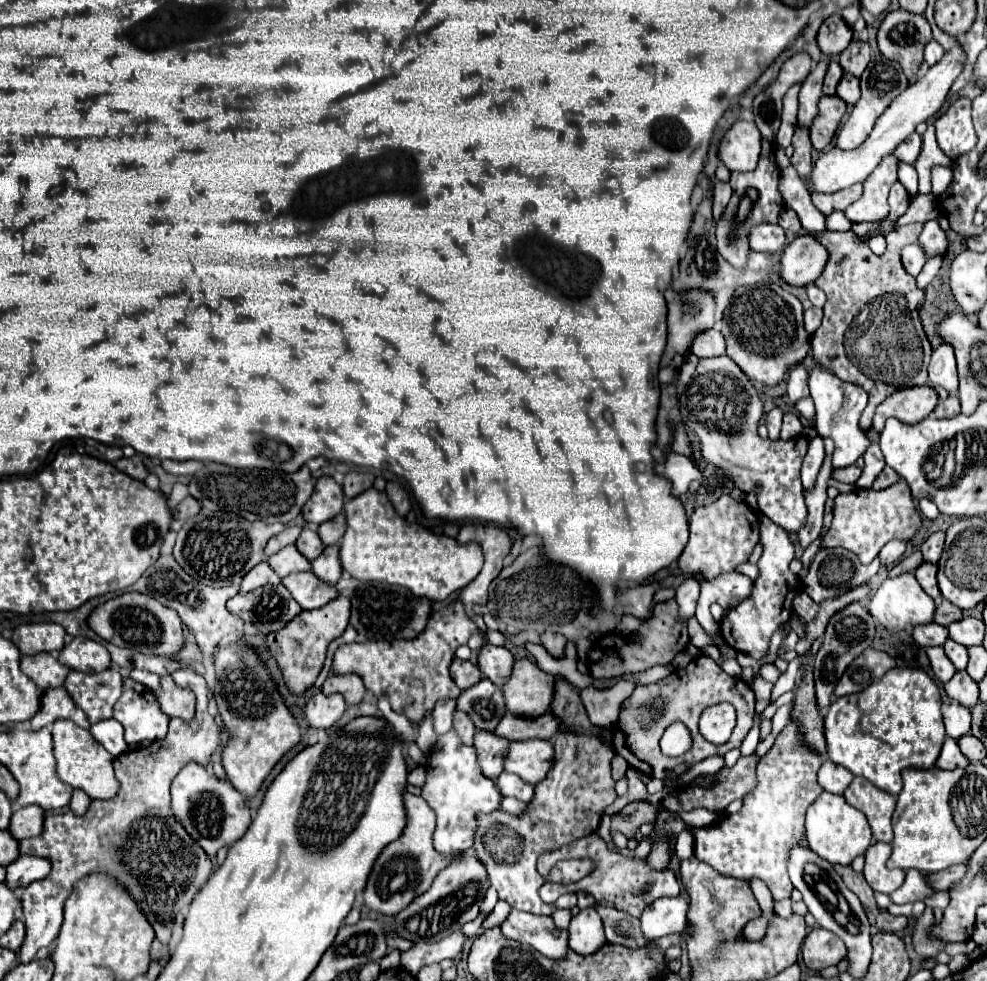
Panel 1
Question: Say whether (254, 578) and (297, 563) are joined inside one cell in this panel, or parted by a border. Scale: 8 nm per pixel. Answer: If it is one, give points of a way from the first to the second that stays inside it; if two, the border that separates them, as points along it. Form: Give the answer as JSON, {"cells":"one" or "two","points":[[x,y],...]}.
{"cells":"two","points":[[266,560],[268,562],[268,565],[271,566],[271,568],[275,571],[275,574],[277,574],[277,576],[279,576],[279,578],[282,579]]}

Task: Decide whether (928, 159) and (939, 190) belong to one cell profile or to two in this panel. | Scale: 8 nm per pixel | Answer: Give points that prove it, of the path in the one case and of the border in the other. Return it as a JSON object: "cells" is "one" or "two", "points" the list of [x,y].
{"cells":"two","points":[[932,193],[932,169],[935,166],[946,166],[952,169]]}

